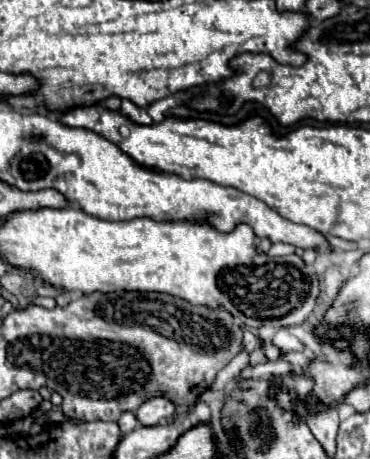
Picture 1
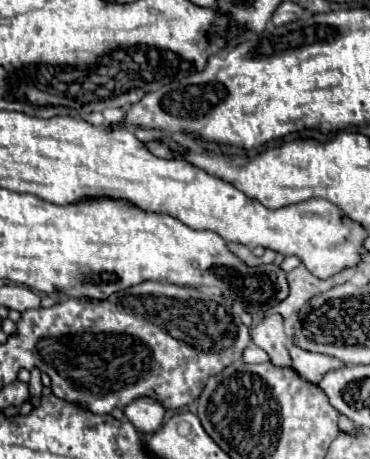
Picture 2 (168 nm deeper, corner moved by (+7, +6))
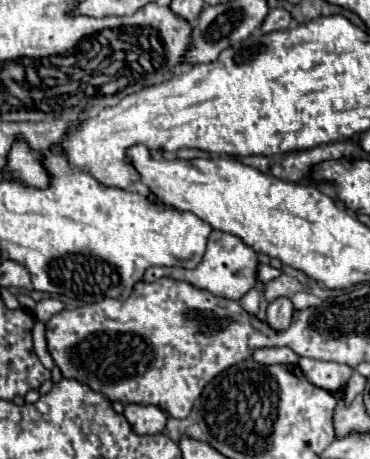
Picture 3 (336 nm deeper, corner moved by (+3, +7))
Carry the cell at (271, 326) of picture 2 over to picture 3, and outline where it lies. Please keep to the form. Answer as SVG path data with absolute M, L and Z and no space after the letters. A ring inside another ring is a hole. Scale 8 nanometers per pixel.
M277 298L275 302L269 304L267 308L267 324L271 328L277 328L277 332L283 332L285 328L289 328L291 324L291 316L293 316L293 304L289 298Z

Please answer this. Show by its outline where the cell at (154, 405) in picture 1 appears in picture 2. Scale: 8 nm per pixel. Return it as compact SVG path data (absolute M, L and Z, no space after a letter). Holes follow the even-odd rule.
M139 397L137 401L125 407L127 421L133 423L133 427L145 435L155 433L161 427L163 415L165 415L165 409L157 405L157 401L153 401L151 397Z

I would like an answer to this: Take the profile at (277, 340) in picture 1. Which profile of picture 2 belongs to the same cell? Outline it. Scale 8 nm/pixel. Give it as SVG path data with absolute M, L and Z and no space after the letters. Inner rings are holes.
M291 345L289 355L291 355L291 361L295 363L293 369L297 373L301 373L301 377L309 379L311 383L319 383L323 379L323 375L327 375L329 371L335 371L335 369L343 367L343 363L337 361L335 357L305 353L303 349L297 349L297 345Z

